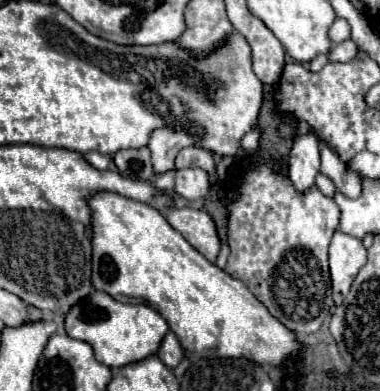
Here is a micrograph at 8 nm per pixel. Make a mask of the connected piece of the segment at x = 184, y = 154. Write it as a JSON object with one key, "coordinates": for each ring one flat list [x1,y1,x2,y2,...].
{"coordinates":[[185,147,179,151,177,161,175,161,177,169,185,169,185,167,201,167,209,173,211,183,215,183,217,175,215,175,215,163,213,163,213,155,201,147]]}

